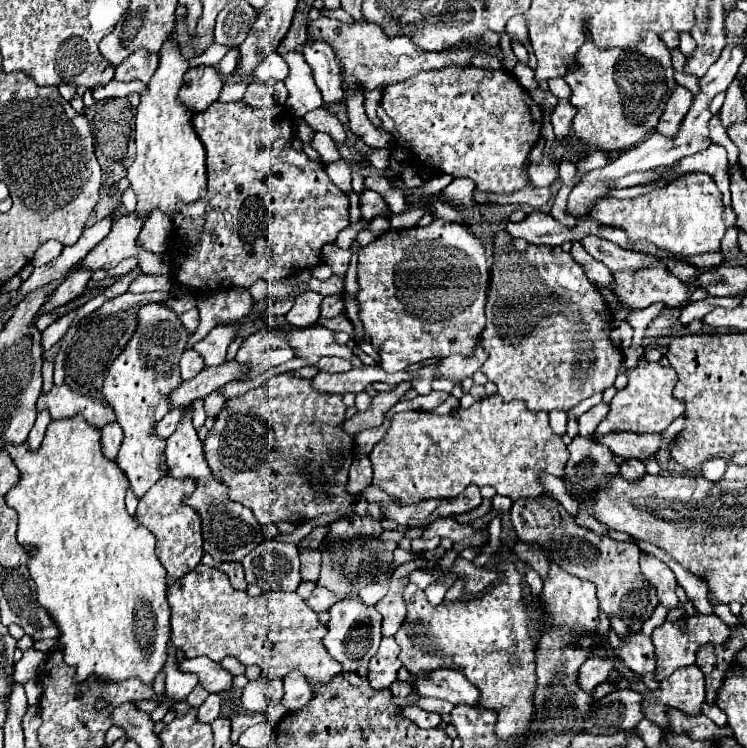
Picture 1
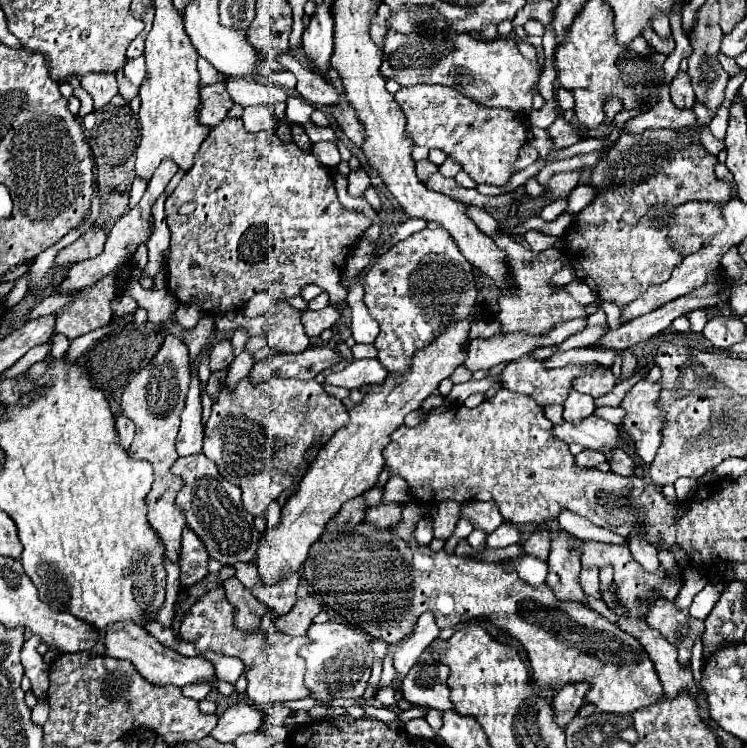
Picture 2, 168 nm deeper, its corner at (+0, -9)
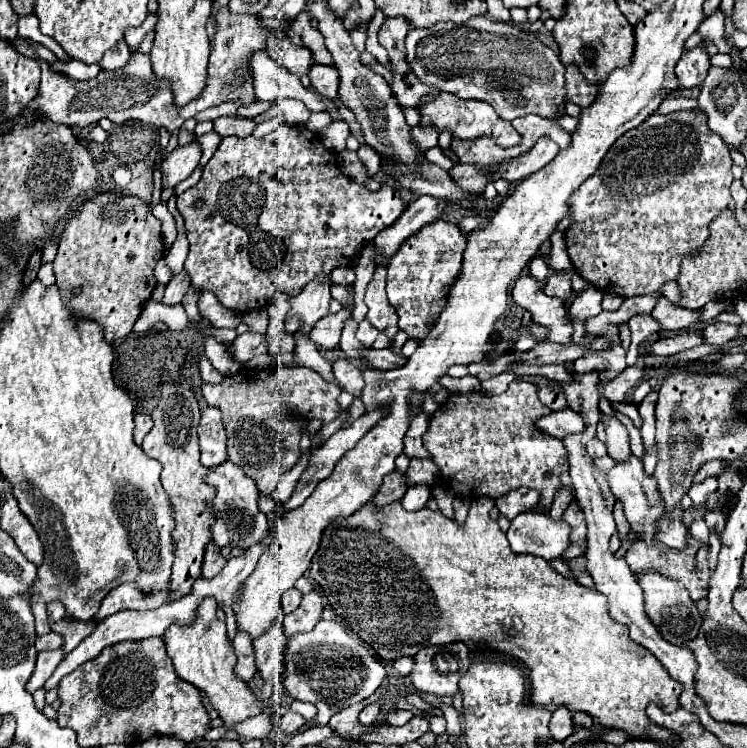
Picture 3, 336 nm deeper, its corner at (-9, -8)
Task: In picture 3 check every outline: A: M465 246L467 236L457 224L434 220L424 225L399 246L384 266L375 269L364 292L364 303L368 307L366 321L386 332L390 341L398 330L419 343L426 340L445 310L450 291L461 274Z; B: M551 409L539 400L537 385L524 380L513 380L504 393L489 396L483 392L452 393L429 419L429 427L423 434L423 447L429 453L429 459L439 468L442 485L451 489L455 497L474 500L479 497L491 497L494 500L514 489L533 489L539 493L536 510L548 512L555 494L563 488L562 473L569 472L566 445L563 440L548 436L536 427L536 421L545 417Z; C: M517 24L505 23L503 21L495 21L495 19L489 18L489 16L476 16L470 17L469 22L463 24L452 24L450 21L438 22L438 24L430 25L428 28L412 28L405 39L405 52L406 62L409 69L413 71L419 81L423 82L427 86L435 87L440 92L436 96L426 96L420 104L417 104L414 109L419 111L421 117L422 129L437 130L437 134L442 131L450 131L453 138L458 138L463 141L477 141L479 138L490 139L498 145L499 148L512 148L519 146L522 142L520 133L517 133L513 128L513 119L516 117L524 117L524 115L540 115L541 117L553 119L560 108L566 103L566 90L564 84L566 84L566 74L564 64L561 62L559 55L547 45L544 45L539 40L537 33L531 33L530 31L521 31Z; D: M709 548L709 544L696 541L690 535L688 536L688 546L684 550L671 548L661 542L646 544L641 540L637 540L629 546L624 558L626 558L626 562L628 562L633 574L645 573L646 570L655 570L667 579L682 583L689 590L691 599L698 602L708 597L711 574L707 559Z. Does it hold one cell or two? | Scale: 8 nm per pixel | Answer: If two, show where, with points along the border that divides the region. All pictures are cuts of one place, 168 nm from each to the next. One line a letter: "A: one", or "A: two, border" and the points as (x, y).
A: two, border (385, 265), (385, 293), (388, 302), (396, 313), (398, 329)
B: one
C: two, border (440, 92), (445, 90), (461, 98), (485, 100), (501, 117), (511, 122)
D: one

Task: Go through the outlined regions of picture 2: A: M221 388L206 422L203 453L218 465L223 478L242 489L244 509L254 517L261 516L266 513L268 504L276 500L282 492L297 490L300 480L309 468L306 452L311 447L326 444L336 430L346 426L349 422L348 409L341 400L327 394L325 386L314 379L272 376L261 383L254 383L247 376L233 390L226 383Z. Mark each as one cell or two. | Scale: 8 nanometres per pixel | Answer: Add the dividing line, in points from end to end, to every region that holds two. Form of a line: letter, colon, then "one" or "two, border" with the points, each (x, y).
A: one

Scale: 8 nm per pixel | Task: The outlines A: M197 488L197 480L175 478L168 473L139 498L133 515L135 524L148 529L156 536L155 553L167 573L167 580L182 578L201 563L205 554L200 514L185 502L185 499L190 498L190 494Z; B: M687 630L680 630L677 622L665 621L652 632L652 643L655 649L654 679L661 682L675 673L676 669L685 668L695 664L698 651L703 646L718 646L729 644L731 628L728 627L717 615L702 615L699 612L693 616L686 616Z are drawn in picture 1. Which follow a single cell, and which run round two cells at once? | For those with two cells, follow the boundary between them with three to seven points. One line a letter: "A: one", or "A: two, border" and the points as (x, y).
A: one
B: one

